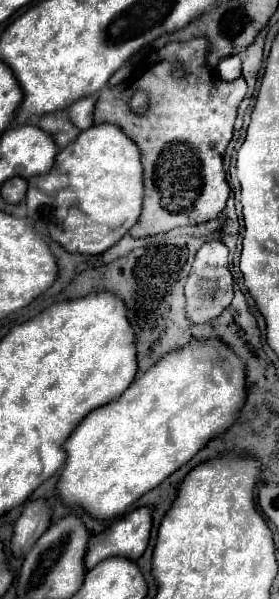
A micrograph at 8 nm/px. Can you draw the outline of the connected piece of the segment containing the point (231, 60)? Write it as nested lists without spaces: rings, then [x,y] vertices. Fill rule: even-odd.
[[[227,56],[217,64],[217,74],[225,80],[235,80],[241,76],[241,58],[239,56]]]

